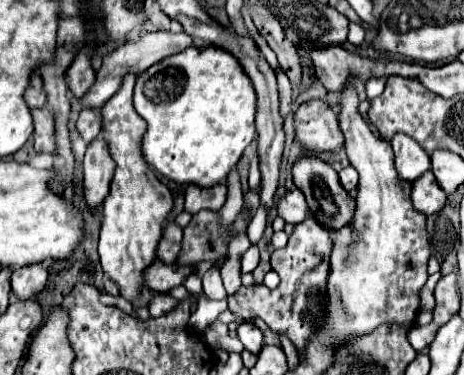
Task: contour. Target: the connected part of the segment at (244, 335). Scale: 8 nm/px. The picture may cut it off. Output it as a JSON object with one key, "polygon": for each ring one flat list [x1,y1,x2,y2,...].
{"polygon":[[242,322,242,324,238,326,238,332,236,332,236,334,238,334,238,340,244,344,244,348,250,350,252,354,258,354,260,348,264,346,260,328,256,328,256,326,250,324,250,322]]}

